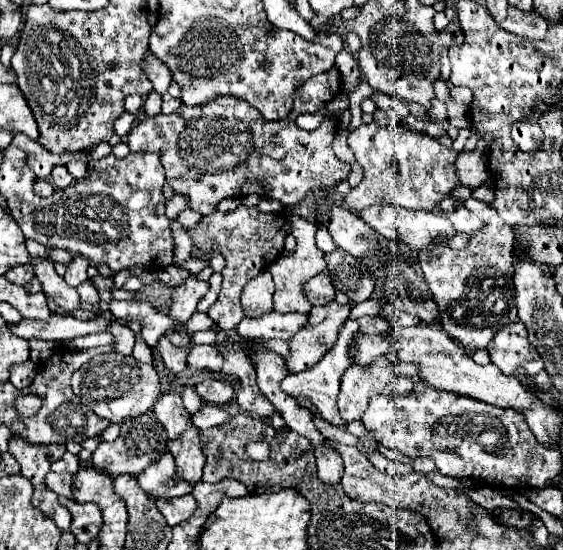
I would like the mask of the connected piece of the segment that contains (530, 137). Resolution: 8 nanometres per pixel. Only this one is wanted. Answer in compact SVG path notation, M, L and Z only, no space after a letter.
M540 108L538 112L534 112L534 116L532 116L530 122L528 120L526 122L516 122L512 126L512 140L524 152L536 152L542 146L542 136L538 134L538 124L536 124L538 116L542 114L542 110L544 108Z

